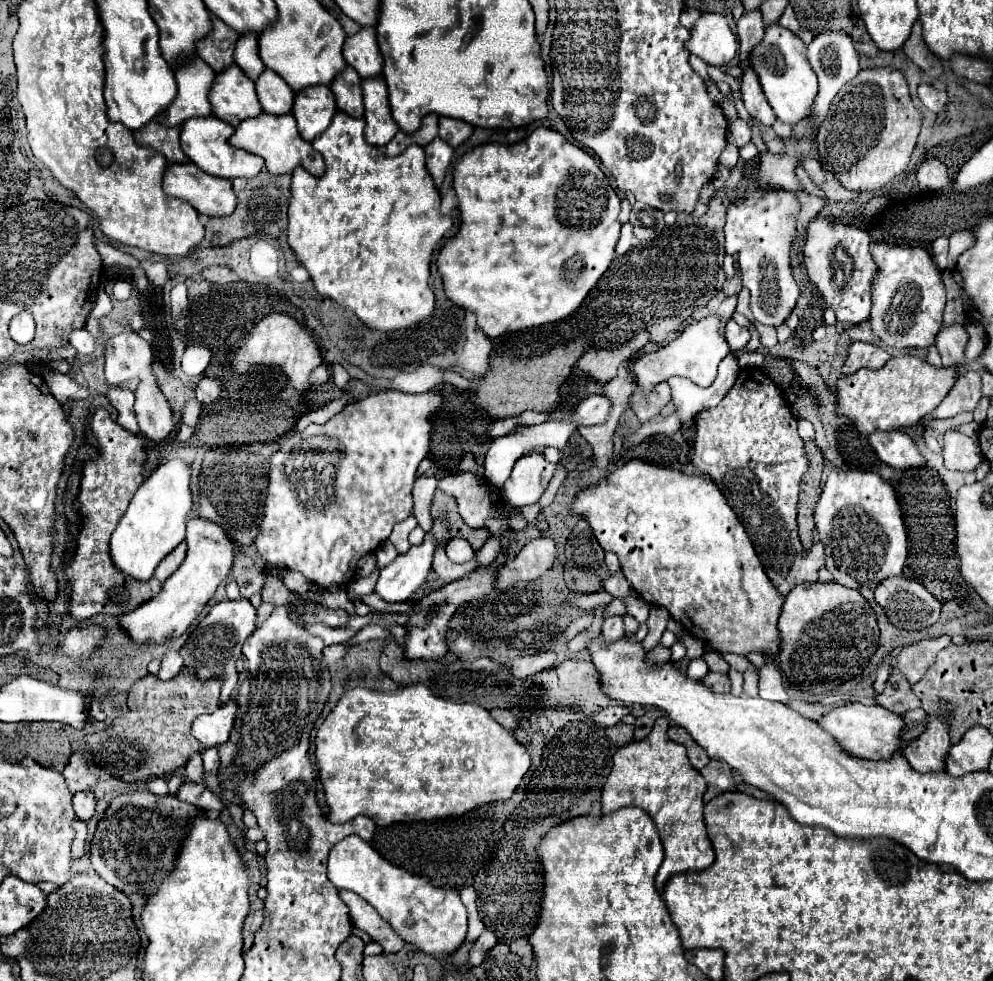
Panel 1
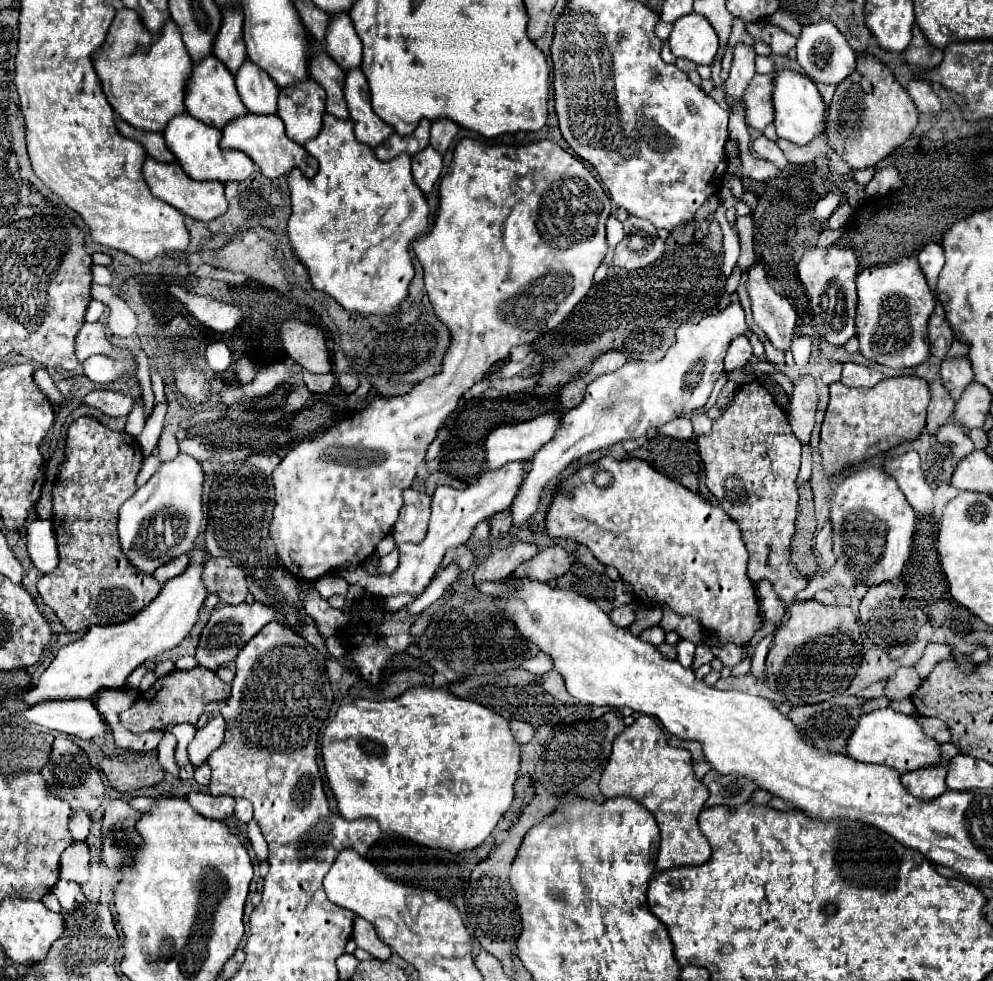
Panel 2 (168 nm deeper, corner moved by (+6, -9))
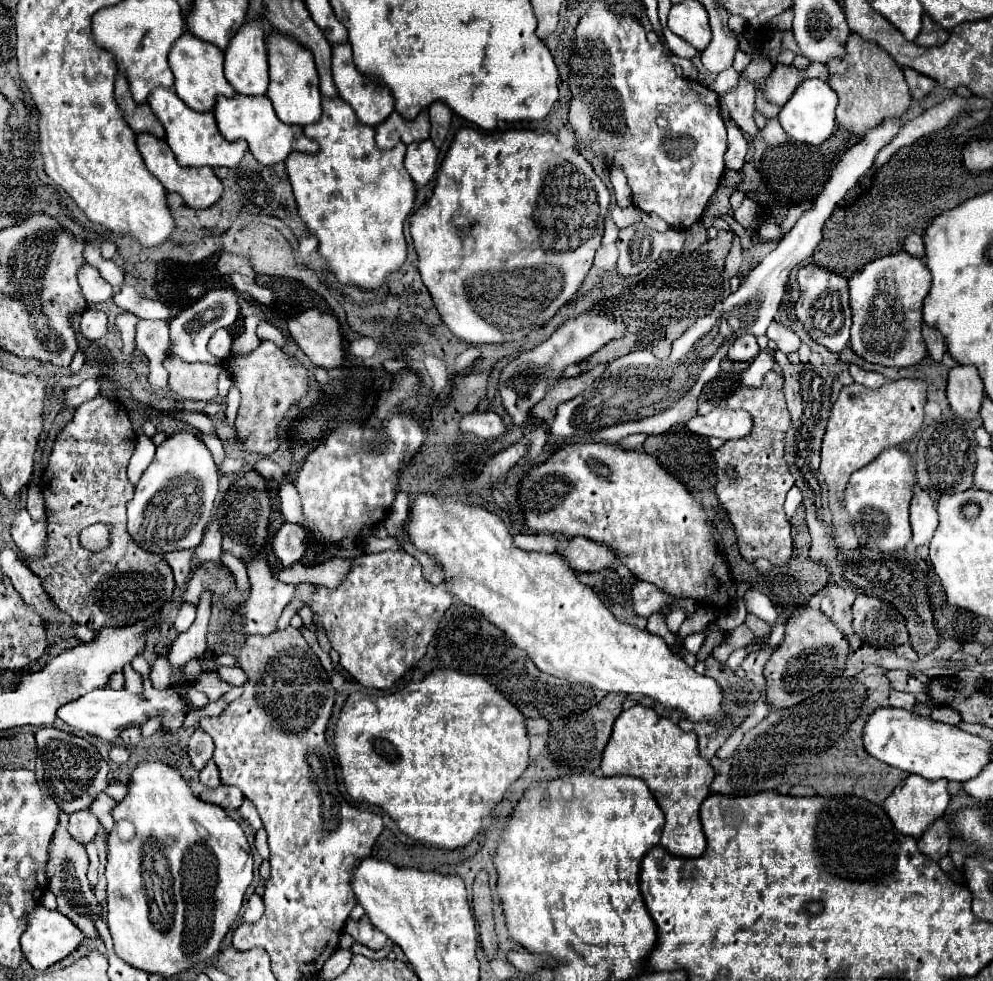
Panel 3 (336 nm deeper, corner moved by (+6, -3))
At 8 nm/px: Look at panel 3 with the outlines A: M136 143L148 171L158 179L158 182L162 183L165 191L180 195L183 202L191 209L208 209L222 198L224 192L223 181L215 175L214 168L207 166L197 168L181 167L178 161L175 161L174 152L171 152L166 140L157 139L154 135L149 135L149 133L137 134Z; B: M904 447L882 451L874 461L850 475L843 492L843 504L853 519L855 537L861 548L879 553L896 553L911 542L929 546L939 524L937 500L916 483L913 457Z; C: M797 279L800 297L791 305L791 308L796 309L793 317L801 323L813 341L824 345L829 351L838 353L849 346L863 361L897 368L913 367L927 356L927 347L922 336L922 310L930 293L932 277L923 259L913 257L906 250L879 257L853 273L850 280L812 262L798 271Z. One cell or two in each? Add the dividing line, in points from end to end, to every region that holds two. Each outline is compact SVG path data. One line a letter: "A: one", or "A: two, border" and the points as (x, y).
A: one
B: two, border (916, 483), (912, 487), (912, 496), (908, 507), (911, 541)
C: two, border (849, 280), (847, 282), (851, 321), (849, 345)

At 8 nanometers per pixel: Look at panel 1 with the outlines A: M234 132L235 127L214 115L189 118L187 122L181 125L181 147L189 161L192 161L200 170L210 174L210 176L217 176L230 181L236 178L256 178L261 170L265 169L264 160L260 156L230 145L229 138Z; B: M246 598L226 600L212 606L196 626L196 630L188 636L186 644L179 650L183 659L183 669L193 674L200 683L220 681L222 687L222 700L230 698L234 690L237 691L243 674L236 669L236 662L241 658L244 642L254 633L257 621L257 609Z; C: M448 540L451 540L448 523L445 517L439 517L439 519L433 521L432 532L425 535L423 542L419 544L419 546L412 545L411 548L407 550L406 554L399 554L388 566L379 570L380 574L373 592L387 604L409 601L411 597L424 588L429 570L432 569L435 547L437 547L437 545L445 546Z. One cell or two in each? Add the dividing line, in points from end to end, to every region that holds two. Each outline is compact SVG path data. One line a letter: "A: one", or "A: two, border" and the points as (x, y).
A: one
B: one
C: one

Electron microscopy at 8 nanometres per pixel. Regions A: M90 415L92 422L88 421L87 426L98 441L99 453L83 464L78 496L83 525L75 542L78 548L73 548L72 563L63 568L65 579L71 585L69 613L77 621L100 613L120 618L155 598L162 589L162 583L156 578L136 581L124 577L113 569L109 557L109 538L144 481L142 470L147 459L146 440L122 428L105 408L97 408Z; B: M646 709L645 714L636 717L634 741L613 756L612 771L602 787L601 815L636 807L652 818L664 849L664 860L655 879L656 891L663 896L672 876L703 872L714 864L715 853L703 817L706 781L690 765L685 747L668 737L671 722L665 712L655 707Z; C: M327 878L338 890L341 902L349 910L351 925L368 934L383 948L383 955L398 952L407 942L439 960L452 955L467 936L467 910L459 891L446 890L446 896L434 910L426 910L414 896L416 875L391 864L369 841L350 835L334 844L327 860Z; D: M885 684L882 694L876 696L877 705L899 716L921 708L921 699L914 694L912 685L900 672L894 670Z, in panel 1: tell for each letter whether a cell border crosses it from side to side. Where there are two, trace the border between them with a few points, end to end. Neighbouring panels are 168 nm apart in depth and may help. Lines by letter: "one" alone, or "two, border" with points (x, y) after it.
A: one
B: two, border (665, 716), (661, 716), (642, 739), (634, 741)
C: two, border (338, 890), (343, 888), (357, 893), (405, 941)
D: one

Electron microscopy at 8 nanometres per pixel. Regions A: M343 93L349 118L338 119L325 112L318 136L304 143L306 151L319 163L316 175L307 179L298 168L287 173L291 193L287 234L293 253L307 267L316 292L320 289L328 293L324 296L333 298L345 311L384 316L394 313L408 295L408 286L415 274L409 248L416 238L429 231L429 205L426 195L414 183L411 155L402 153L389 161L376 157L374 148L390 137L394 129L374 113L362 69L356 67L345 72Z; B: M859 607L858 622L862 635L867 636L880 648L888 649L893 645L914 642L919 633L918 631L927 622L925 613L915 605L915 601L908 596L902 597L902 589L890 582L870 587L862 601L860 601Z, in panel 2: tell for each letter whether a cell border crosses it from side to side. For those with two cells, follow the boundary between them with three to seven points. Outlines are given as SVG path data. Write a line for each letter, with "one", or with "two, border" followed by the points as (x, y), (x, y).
A: two, border (349, 117), (353, 123), (354, 134), (362, 142), (373, 148)
B: one

